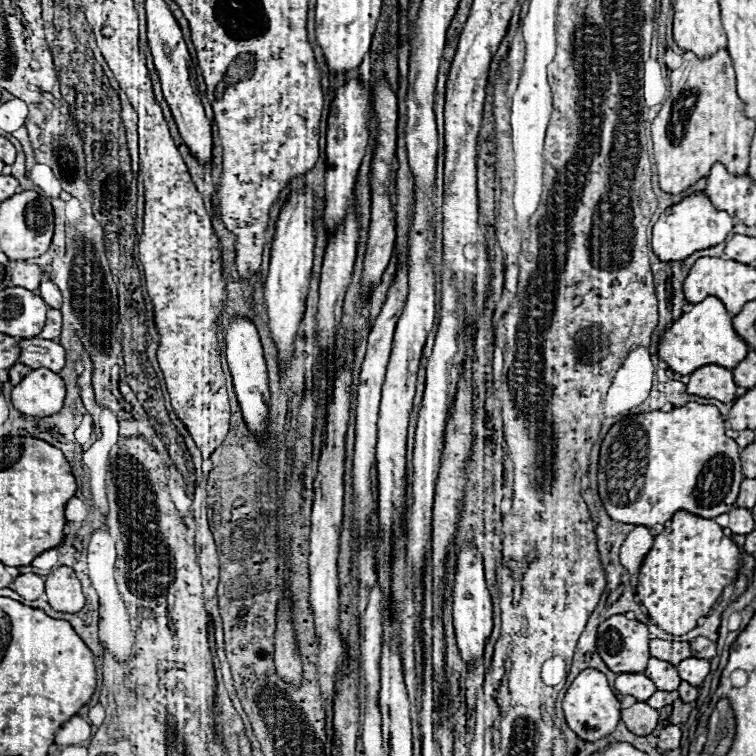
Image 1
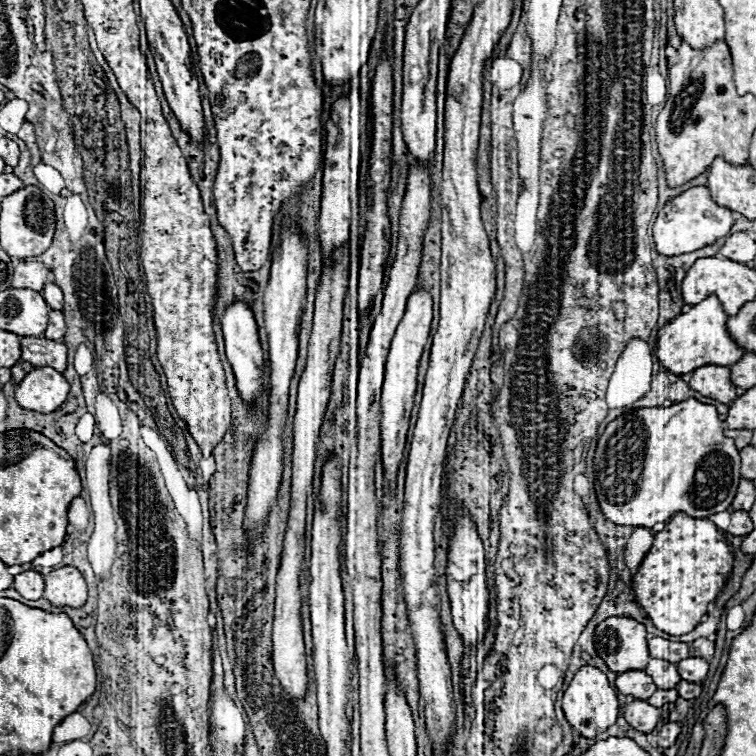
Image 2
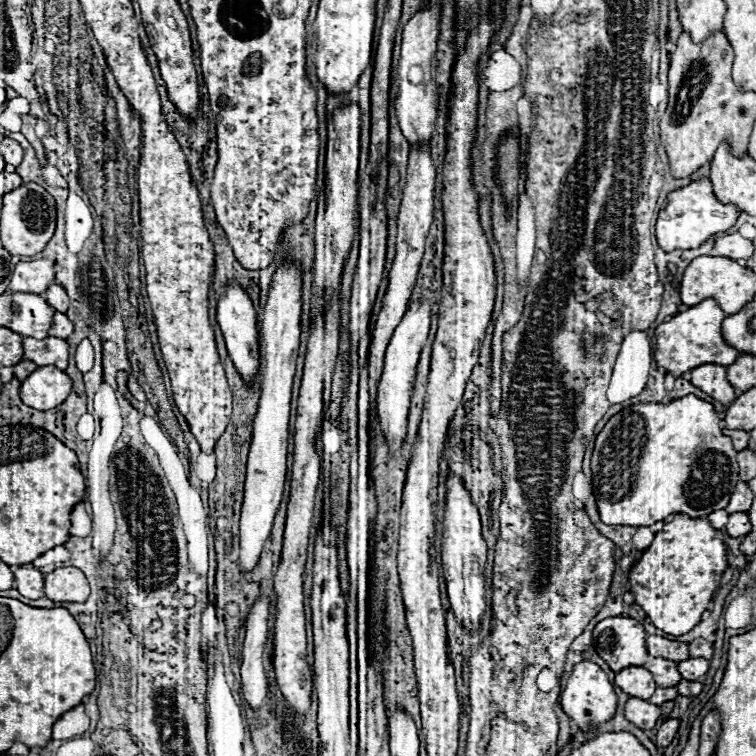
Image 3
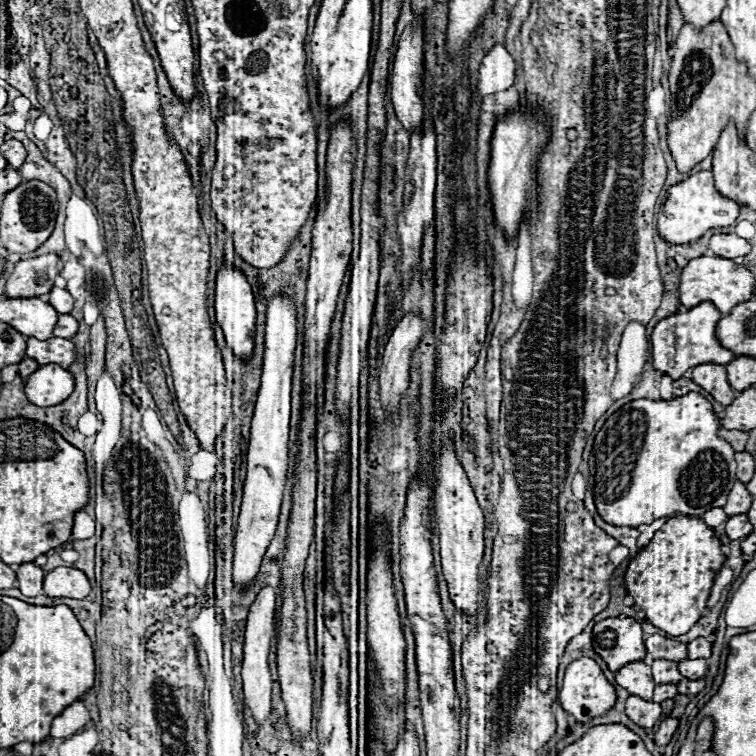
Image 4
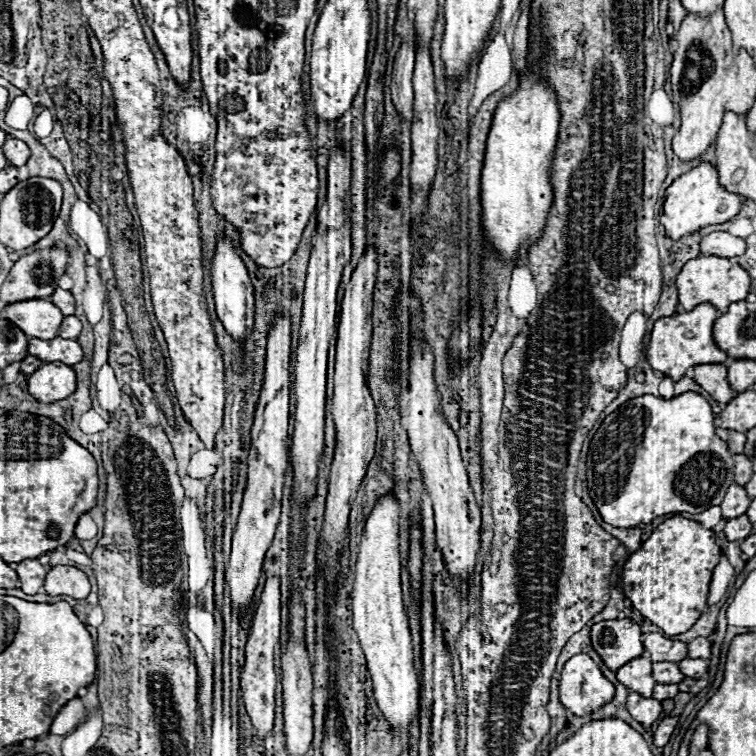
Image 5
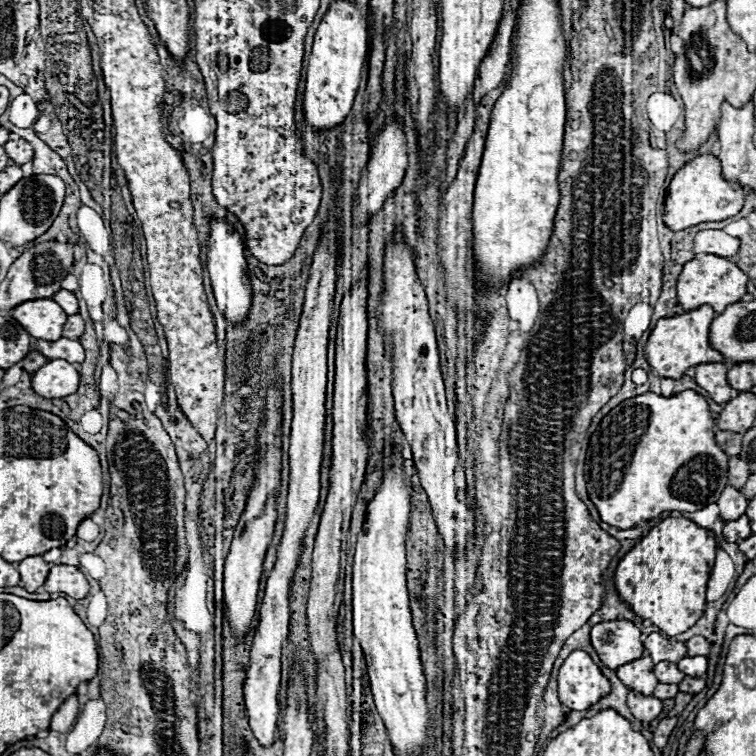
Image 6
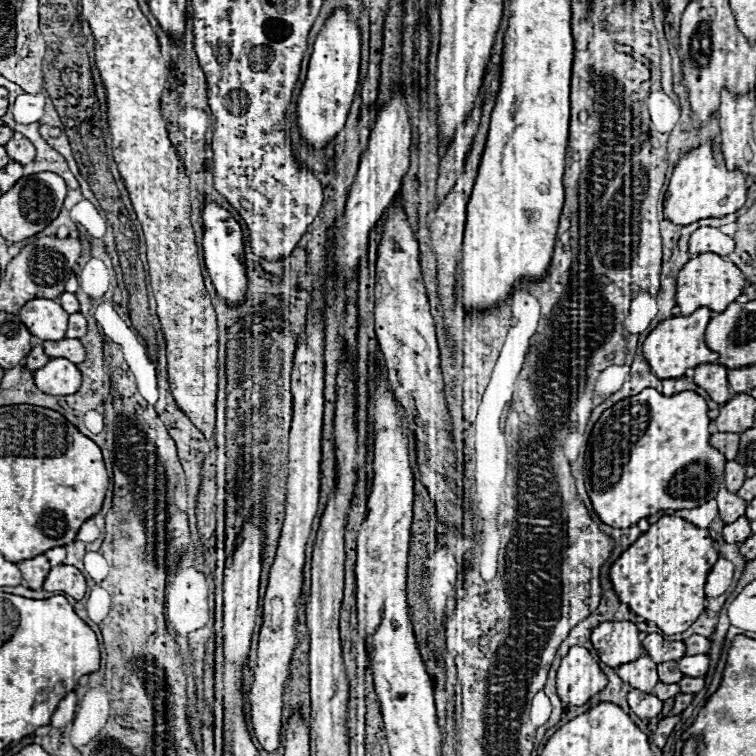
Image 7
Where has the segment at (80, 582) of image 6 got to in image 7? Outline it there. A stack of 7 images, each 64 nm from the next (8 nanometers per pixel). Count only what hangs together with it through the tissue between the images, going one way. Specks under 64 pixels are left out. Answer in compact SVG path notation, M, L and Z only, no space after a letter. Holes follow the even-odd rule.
M60 564L48 572L48 576L44 580L44 590L64 592L76 600L82 600L86 594L86 580L78 568L68 566L68 564Z

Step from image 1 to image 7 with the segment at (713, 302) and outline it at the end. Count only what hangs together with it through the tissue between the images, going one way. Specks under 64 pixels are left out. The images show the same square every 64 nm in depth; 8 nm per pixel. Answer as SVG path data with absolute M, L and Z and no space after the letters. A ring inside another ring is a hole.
M698 308L690 316L674 316L668 320L662 320L644 340L644 358L648 360L652 372L658 378L682 378L688 368L696 368L700 364L716 364L718 356L716 352L708 350L704 342L704 330L710 322L712 312L708 308Z

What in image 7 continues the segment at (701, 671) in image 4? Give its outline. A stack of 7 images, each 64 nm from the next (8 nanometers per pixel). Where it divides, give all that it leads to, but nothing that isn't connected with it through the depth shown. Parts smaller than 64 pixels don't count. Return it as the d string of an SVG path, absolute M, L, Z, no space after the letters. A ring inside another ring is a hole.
M708 654L684 656L678 660L678 668L684 672L684 676L704 676L708 672L708 666L710 666Z

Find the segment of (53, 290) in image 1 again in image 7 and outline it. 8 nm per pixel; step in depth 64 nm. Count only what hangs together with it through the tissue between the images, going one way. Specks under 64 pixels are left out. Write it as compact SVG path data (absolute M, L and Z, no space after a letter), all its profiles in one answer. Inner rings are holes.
M64 292L64 294L58 298L58 302L60 302L60 306L62 306L68 314L80 310L80 304L78 304L78 300L76 300L76 296L74 296L72 292Z

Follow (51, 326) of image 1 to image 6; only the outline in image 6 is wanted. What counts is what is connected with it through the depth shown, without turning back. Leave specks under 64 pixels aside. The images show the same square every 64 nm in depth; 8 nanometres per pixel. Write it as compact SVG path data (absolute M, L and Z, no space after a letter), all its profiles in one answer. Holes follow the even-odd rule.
M80 314L68 316L68 320L64 324L64 336L72 336L76 340L82 334L84 334L84 320L82 320L82 316Z

